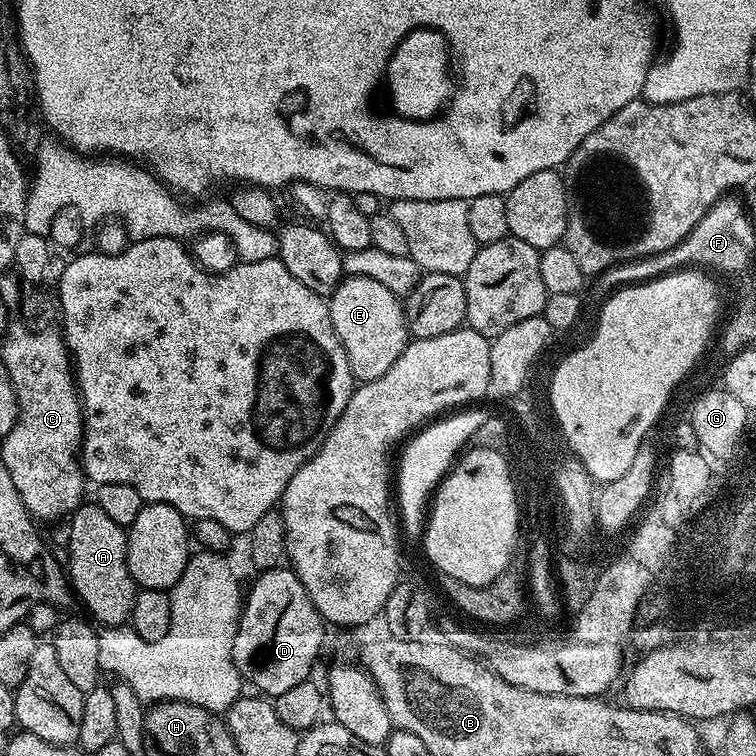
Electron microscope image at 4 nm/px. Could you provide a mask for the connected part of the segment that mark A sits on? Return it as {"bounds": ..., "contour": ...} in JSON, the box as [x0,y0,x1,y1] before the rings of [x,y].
{"bounds":[66,502,138,626],"contour":[[[84,502],[81,503],[80,507],[72,513],[70,519],[67,521],[68,524],[68,564],[66,560],[66,575],[72,585],[72,590],[75,599],[81,600],[82,603],[88,607],[87,615],[91,617],[97,625],[100,626],[124,626],[129,623],[130,617],[132,615],[132,607],[134,606],[134,598],[136,597],[138,591],[138,585],[132,580],[132,575],[128,569],[128,533],[124,527],[118,522],[114,522],[114,518],[109,518],[106,513],[98,507],[95,502]]]}

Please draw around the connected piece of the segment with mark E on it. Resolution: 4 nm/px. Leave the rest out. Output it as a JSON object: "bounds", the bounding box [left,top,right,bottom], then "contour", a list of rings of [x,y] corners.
{"bounds":[327,275,410,381],"contour":[[[345,275],[327,301],[330,322],[348,355],[353,381],[382,378],[410,342],[410,320],[406,312],[404,316],[401,297],[390,294],[374,278]]]}

